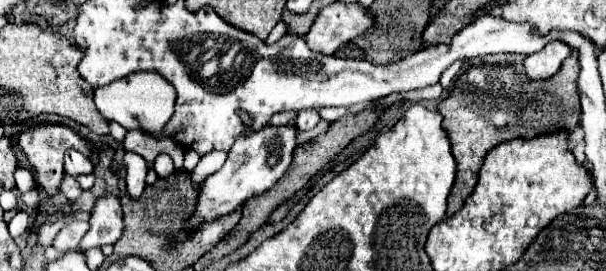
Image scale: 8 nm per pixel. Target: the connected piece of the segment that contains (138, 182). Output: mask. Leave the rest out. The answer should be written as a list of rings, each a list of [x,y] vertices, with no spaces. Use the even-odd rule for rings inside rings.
[[[126,152],[124,168],[126,168],[126,186],[130,196],[140,196],[146,178],[146,160],[136,152]]]

